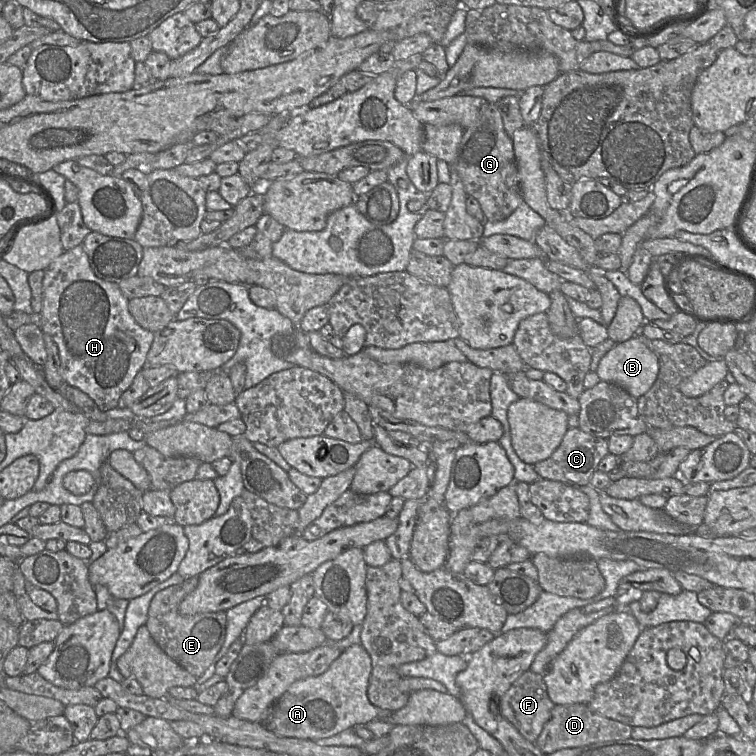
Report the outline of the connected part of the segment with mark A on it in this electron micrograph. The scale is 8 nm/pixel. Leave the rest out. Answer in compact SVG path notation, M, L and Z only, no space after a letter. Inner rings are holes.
M363 645L349 646L323 674L294 682L273 706L264 726L280 737L316 741L356 725L387 720L393 712L374 706L368 699L371 672L372 660Z

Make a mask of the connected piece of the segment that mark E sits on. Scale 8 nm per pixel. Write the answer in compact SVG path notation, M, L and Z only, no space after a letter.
M198 577L158 592L150 602L146 627L159 647L197 679L202 676L220 651L226 637L226 611L184 616L179 613L182 600L198 586Z

